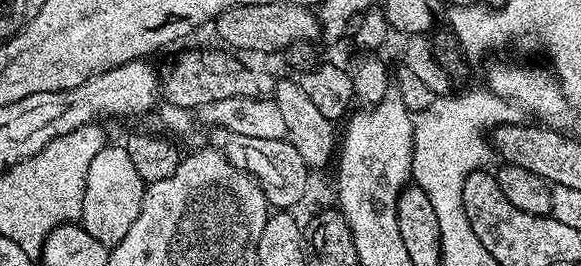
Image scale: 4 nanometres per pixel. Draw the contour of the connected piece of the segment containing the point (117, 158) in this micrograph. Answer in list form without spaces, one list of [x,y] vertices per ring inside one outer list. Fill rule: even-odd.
[[[106,145],[99,149],[99,153],[95,153],[91,161],[91,169],[87,169],[80,226],[84,227],[87,233],[91,233],[95,241],[99,241],[107,248],[112,249],[119,245],[119,241],[127,237],[131,225],[135,225],[135,217],[139,217],[146,186],[124,146]]]

